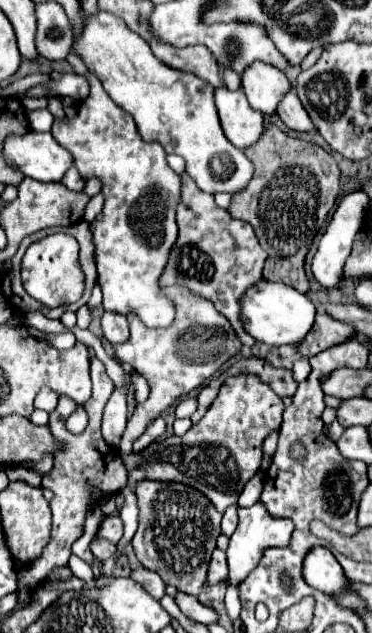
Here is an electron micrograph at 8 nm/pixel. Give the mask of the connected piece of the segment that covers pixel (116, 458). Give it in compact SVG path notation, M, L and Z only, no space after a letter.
M97 357L90 359L90 377L92 381L92 394L90 401L86 401L82 407L86 407L88 414L88 424L84 433L72 435L66 429L68 415L76 409L76 403L70 397L60 395L58 397L58 407L50 413L50 431L56 437L58 451L56 451L56 463L50 475L42 479L42 485L52 489L54 497L50 501L52 509L52 541L46 545L44 553L36 563L26 567L24 571L18 573L18 583L20 589L30 589L36 587L40 581L46 579L46 575L60 565L66 565L70 559L70 547L72 543L84 535L84 517L92 505L102 501L104 497L116 495L120 489L126 487L128 483L128 471L124 469L124 463L120 461L120 455L112 451L112 447L104 441L102 431L100 431L100 421L104 413L104 405L110 399L110 377L106 375L106 368Z

